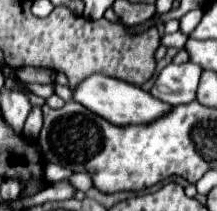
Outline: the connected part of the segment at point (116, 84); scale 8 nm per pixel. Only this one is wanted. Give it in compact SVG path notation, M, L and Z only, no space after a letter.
M94 74L86 78L84 82L80 82L74 88L74 100L86 106L88 110L92 110L94 114L106 118L112 124L150 124L172 110L172 106L168 106L166 102L160 102L158 98L154 98L150 92L142 90L140 86L132 86L124 80L100 76L100 74Z

